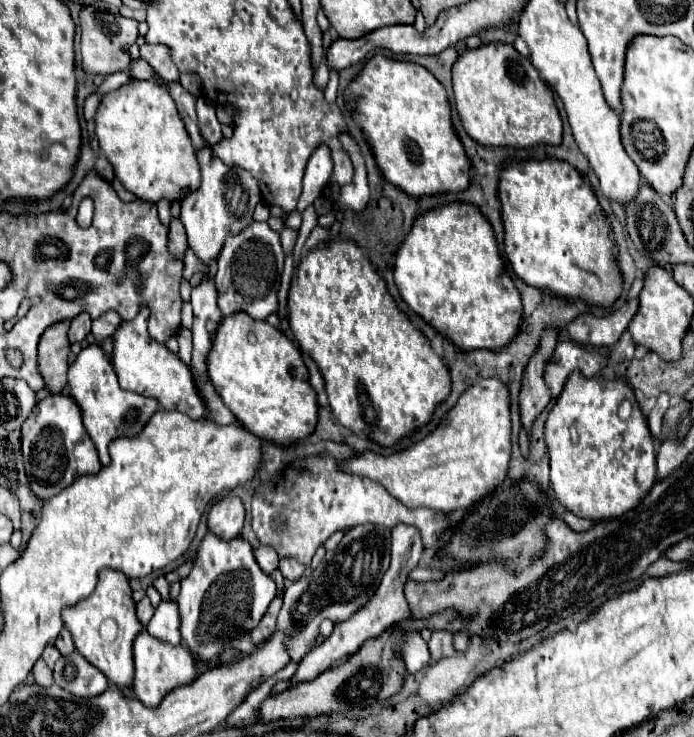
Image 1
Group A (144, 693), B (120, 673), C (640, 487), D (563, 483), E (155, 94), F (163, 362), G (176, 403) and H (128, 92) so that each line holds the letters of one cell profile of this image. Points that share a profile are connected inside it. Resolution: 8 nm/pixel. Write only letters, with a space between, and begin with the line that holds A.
A
B
C D
E H
F G

